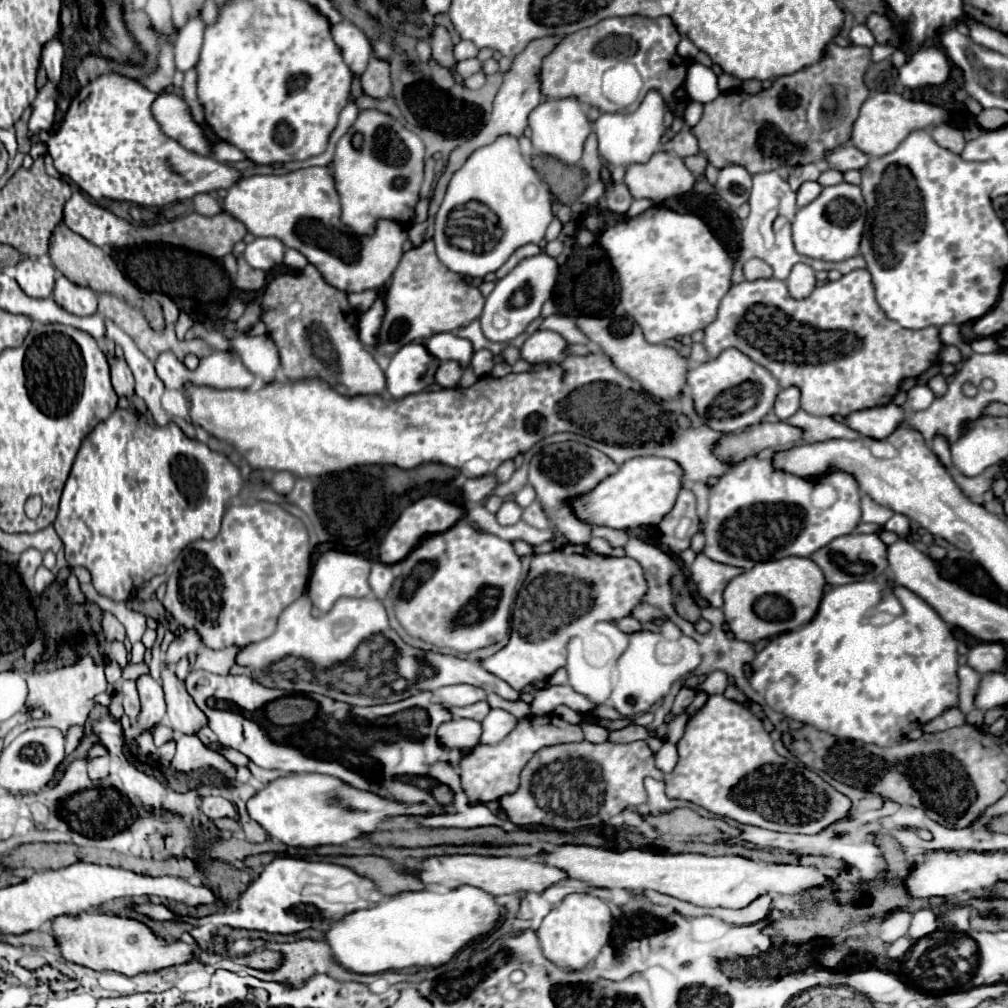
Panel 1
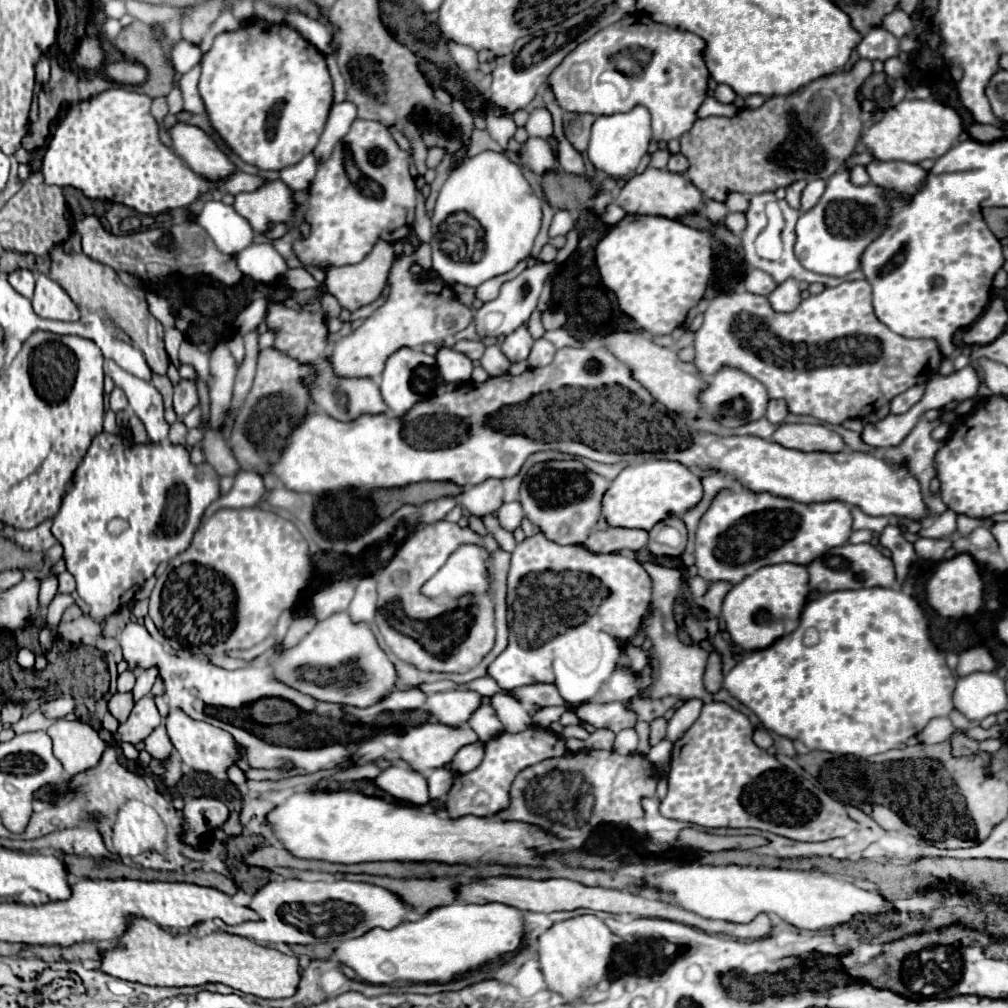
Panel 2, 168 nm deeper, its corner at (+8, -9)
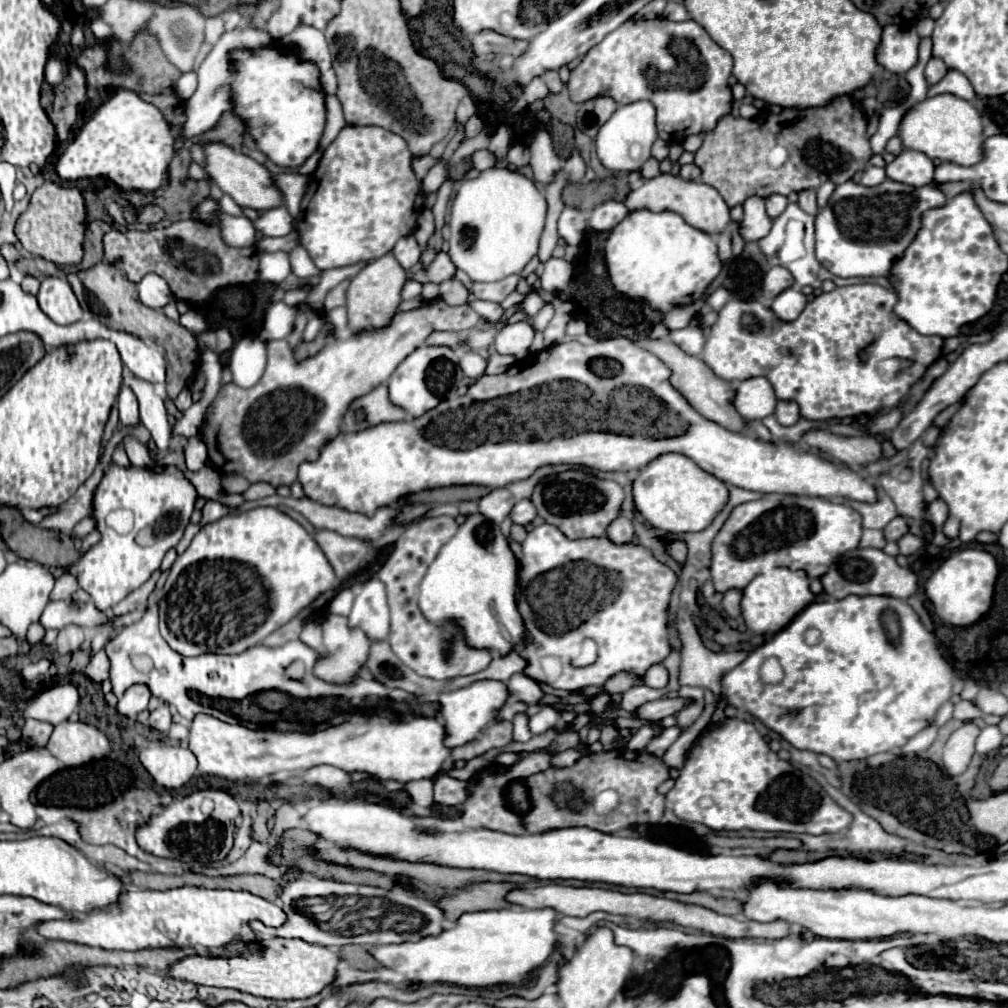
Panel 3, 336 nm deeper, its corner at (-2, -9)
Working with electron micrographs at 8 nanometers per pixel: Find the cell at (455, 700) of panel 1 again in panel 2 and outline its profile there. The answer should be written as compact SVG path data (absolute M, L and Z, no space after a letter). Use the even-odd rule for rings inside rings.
M450 690L430 694L426 700L428 712L438 718L440 724L458 728L474 714L474 710L482 704L482 696L472 690Z

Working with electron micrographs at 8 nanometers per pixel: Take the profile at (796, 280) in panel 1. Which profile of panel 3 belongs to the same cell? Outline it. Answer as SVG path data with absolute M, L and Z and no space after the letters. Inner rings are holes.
M786 288L782 294L778 294L772 300L770 308L774 310L774 314L780 320L790 322L800 316L800 312L806 308L806 304L808 304L808 298L798 288Z

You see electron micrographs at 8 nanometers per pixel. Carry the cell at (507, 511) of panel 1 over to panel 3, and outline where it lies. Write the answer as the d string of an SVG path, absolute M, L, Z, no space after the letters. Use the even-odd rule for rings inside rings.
M520 500L512 512L510 512L510 518L514 524L520 524L520 526L528 526L534 518L536 518L536 510L534 510L534 504L530 500Z

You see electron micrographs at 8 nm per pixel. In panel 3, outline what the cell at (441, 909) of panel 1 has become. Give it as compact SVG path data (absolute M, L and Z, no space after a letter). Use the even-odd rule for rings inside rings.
M502 908L470 912L462 914L452 928L442 930L438 936L426 936L418 942L372 946L368 952L380 966L392 968L412 982L442 982L468 988L516 984L524 980L532 970L540 968L552 954L556 946L556 934L552 930L556 918L558 914L550 908Z

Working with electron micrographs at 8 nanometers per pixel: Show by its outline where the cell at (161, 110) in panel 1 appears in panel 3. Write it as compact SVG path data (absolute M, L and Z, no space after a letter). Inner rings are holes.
M202 142L202 150L204 150L204 160L206 160L206 174L208 178L218 184L218 188L228 194L238 206L242 208L254 208L258 212L262 210L270 210L276 208L280 204L280 192L274 186L272 174L258 164L256 160L252 160L246 154L238 154L234 152L230 146L222 144L222 142Z

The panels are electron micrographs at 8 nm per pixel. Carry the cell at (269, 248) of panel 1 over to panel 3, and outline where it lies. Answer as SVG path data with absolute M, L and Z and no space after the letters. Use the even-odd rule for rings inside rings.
M274 252L274 254L260 256L260 280L262 282L280 284L290 272L292 268L290 268L290 258L286 252Z

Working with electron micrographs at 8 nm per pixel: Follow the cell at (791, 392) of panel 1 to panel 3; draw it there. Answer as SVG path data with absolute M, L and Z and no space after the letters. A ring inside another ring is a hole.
M780 400L780 402L778 402L778 406L776 406L774 416L776 416L776 420L778 420L782 426L792 426L794 422L798 422L798 420L800 420L798 404L796 404L796 402Z

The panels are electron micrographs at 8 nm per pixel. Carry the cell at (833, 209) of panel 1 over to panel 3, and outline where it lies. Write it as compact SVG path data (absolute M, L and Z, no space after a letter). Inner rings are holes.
M854 180L836 186L828 204L816 214L816 258L840 278L888 276L894 260L902 256L920 228L920 214L946 204L946 196L932 186L906 186L884 180L868 188Z

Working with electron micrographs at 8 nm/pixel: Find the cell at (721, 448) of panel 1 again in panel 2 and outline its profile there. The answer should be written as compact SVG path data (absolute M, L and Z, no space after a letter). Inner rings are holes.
M780 424L772 436L786 448L802 452L842 452L846 450L844 440L822 424Z

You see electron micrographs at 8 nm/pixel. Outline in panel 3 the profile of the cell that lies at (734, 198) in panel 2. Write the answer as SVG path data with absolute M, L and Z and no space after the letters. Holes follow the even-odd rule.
M750 196L744 202L744 218L742 218L742 238L744 240L760 240L768 234L772 220L766 216L764 200L760 196Z

